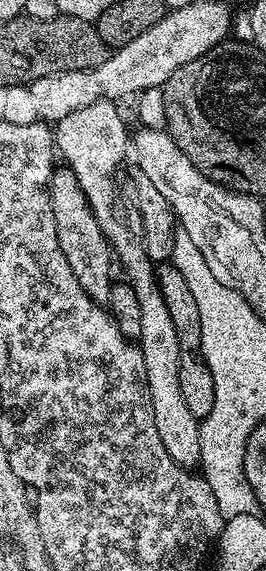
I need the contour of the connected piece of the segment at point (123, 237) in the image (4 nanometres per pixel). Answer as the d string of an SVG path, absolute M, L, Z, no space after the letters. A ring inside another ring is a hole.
M98 101L89 103L89 107L81 107L81 111L73 111L65 115L54 126L55 143L61 157L64 157L66 168L77 175L77 183L81 183L81 191L85 191L87 202L91 205L93 215L97 223L101 223L101 231L107 237L114 256L123 264L126 280L137 291L137 304L141 307L141 335L137 338L137 344L145 359L145 379L149 391L149 403L153 407L153 423L157 423L157 435L161 435L161 443L165 443L165 451L169 451L169 457L184 467L198 466L201 455L201 439L199 438L200 418L189 411L185 403L185 395L181 391L181 355L179 354L179 329L173 327L173 318L169 316L169 307L165 307L165 299L159 286L156 262L151 260L147 248L143 246L142 236L135 233L127 226L127 221L115 210L115 172L123 161L123 156L129 153L129 133L127 137L127 125L119 114L120 106L114 101Z

